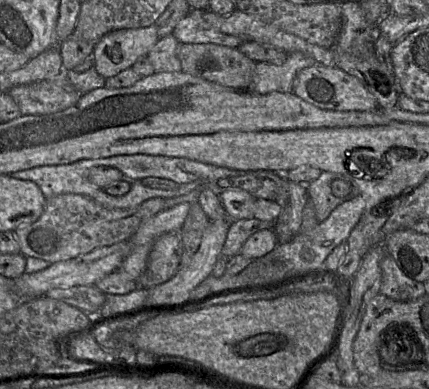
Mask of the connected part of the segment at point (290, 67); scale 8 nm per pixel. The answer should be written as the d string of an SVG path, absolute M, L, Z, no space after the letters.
M302 53L287 54L285 61L280 64L268 62L256 63L249 90L258 94L270 92L292 92L296 75L304 68L316 65L316 61Z

